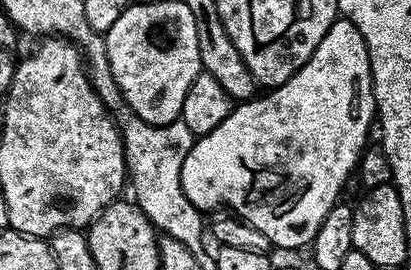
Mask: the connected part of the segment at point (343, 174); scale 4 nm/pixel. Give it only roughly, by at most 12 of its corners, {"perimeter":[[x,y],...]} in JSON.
{"perimeter":[[338,17],[234,105],[183,192],[308,247],[370,141],[367,44]]}

